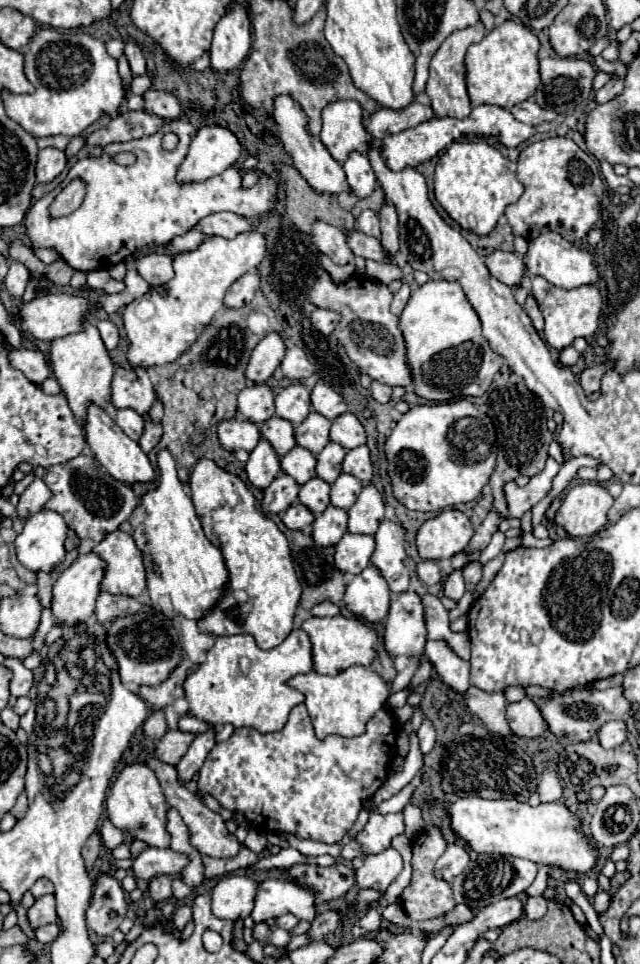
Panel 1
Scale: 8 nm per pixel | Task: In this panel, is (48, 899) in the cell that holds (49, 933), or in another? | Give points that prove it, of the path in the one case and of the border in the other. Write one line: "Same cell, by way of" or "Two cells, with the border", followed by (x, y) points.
Two cells, with the border (34, 931), (41, 928), (41, 926), (46, 926), (47, 924), (54, 924), (59, 922)

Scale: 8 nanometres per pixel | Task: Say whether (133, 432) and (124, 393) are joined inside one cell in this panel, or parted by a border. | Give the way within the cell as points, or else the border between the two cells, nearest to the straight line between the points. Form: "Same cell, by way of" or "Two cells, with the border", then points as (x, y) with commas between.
Two cells, with the border (113, 410), (128, 408), (131, 410), (135, 410), (137, 414), (144, 416)

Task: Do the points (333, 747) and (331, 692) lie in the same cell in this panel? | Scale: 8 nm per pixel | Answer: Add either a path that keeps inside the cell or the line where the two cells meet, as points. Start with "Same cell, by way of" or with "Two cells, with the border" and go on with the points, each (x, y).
Two cells, with the border (304, 703), (311, 717), (315, 736), (319, 740), (327, 739), (332, 735), (351, 737), (362, 734), (367, 720), (372, 718), (372, 715)

